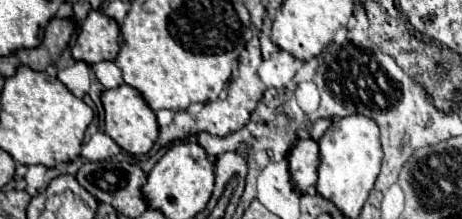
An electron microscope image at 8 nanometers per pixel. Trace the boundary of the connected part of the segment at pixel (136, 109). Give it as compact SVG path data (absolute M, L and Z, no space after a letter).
M121 85L121 87L105 91L101 95L101 101L103 101L103 107L105 107L105 133L121 149L125 149L131 155L149 153L149 149L155 145L155 141L159 137L159 125L157 125L153 109L145 103L143 95L129 85Z

